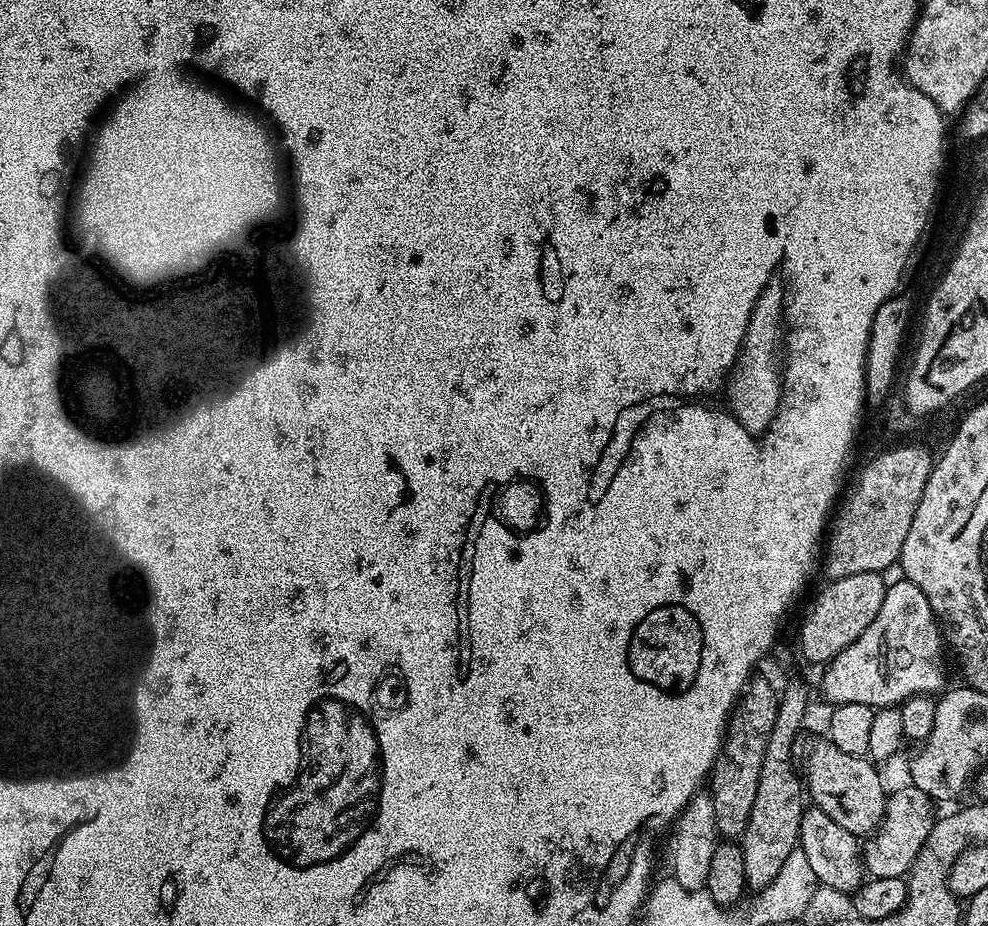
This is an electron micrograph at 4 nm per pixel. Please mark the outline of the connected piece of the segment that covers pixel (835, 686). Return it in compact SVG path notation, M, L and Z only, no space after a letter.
M897 578L884 589L884 601L878 618L874 618L864 633L823 669L824 681L820 688L832 706L850 702L865 704L877 710L899 706L911 696L940 694L945 691L944 652L946 656L946 641L930 602L926 602L926 594L922 594L914 582Z

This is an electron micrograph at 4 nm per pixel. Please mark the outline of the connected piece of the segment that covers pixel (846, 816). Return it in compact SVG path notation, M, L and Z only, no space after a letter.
M823 742L808 756L808 765L803 765L802 776L806 781L806 792L811 803L822 809L842 830L850 830L858 838L872 835L884 819L886 791L880 776L876 773L877 765L864 756L846 754L838 750L831 742Z

